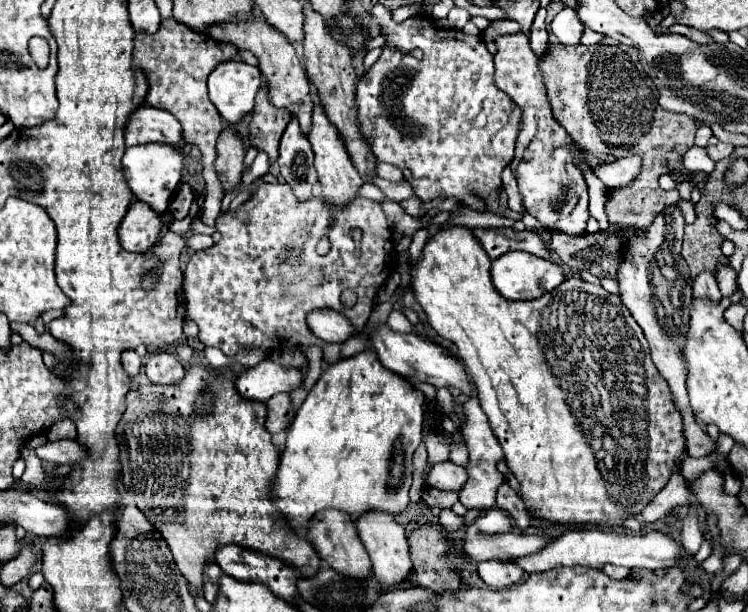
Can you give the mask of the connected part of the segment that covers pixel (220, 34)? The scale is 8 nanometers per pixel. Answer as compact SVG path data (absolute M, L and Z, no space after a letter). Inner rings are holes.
M253 17L251 21L243 21L243 23L225 23L225 25L215 25L209 33L213 39L219 39L223 43L233 43L241 49L249 49L257 59L259 59L259 71L265 77L267 83L267 95L269 101L279 107L279 109L287 109L297 121L299 127L303 131L303 135L309 135L311 131L311 113L315 107L313 101L313 91L309 85L309 79L305 75L305 69L301 65L301 61L295 55L293 45L287 41L287 37L279 35L263 17Z

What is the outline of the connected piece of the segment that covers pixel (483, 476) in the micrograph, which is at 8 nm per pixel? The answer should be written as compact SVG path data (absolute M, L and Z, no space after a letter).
M473 395L463 407L465 407L465 415L467 415L467 421L463 425L463 435L465 435L467 449L469 449L469 465L467 465L469 481L463 487L463 491L459 493L459 501L467 509L491 509L495 505L497 487L505 481L505 477L497 471L497 463L499 463L499 459L503 459L503 451L501 451L499 441L495 439L495 435L489 427L489 421L487 421L485 413L481 411L479 399Z

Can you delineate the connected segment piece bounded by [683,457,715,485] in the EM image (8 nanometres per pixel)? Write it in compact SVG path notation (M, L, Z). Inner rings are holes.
M685 459L685 465L683 465L683 475L685 475L685 481L687 481L687 485L695 479L695 475L699 473L699 471L703 471L703 469L709 469L709 467L715 467L713 465L713 459Z

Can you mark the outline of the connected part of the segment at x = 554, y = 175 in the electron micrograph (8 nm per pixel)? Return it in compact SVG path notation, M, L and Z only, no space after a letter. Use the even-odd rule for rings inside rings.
M499 35L495 37L495 43L499 47L495 55L495 85L505 91L521 109L517 149L511 169L517 179L519 165L519 193L523 197L523 207L543 225L557 227L567 235L583 235L585 223L589 219L589 195L585 177L571 159L576 155L581 157L581 150L573 145L571 139L567 139L567 133L551 115L543 77L537 65L539 59L535 59L535 53L529 47L529 37Z

